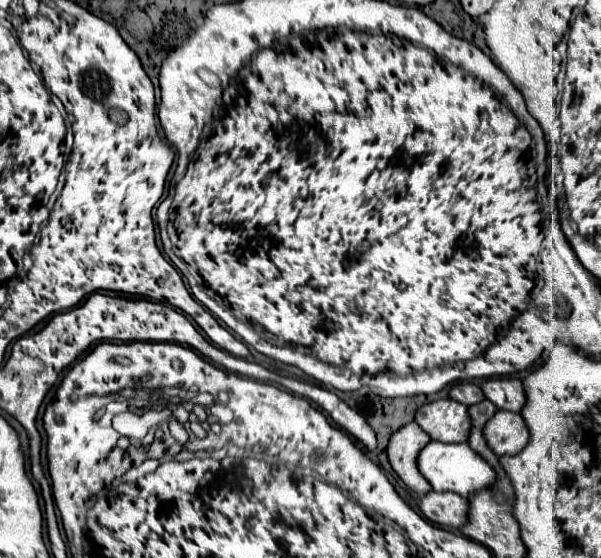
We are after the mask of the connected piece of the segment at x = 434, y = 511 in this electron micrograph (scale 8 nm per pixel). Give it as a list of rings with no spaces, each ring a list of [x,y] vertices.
[[[426,492],[418,498],[418,508],[424,518],[448,528],[460,528],[468,514],[468,502],[454,492]]]

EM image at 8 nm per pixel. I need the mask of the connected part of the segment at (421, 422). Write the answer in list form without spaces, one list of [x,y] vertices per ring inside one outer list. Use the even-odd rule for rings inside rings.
[[[434,400],[416,410],[416,424],[438,442],[466,442],[470,434],[468,408],[456,400]]]

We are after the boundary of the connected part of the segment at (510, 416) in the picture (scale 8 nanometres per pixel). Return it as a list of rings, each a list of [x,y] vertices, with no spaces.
[[[498,410],[482,430],[488,448],[496,456],[518,454],[528,444],[528,428],[520,414]]]

